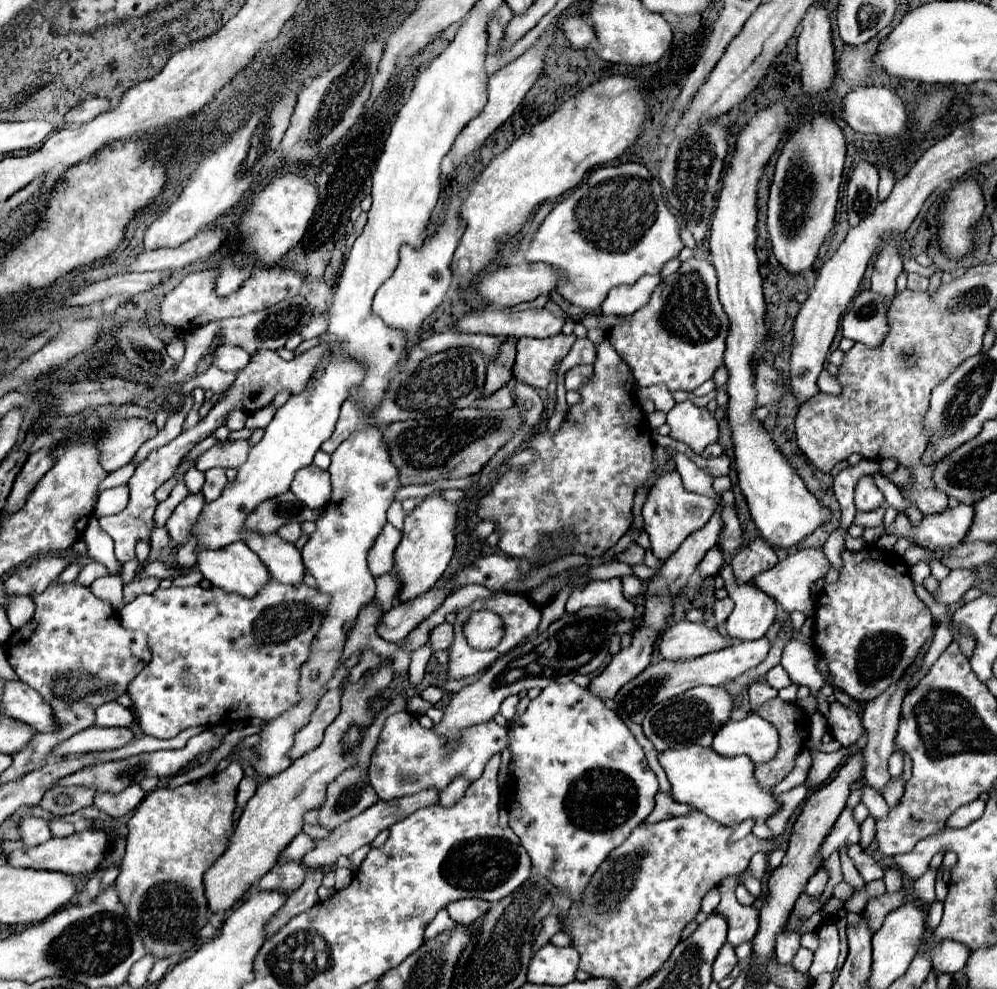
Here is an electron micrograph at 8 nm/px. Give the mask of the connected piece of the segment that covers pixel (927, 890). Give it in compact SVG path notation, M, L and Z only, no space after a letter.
M928 869L918 881L914 881L912 895L916 901L920 901L924 905L932 905L936 901L936 893L934 893L936 875L938 875L938 869Z

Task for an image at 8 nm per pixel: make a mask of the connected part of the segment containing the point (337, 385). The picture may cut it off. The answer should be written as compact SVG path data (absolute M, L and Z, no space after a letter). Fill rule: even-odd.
M338 357L324 369L320 379L310 381L302 393L292 395L286 401L286 405L282 405L276 411L260 443L252 447L248 461L238 467L236 479L226 485L226 489L216 501L206 503L200 517L192 523L190 535L196 537L196 551L222 549L238 541L242 525L246 517L256 509L256 505L290 491L290 483L296 471L312 463L320 445L334 431L340 407L348 397L350 387L360 385L362 379L364 379L364 367L358 365L358 361Z

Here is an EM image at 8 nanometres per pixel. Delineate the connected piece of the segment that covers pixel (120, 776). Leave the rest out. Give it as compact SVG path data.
M202 731L194 735L184 749L176 751L154 751L154 753L142 753L134 757L126 757L122 761L108 761L108 763L96 763L88 769L80 769L80 773L70 773L68 777L62 777L56 785L68 787L68 785L82 785L82 787L92 787L94 791L108 791L108 793L120 793L132 783L140 783L144 777L174 777L182 769L186 769L198 755L218 747L222 741L212 733L212 731Z

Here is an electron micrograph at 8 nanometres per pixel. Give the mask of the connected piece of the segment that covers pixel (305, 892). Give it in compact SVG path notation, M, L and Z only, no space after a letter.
M316 869L316 871L306 873L302 887L294 895L288 897L288 901L284 903L284 909L280 909L280 913L276 913L276 917L272 917L272 921L268 923L268 937L278 933L278 929L284 927L292 917L308 911L312 905L318 903L318 887L322 885L324 875L326 875L324 869Z

